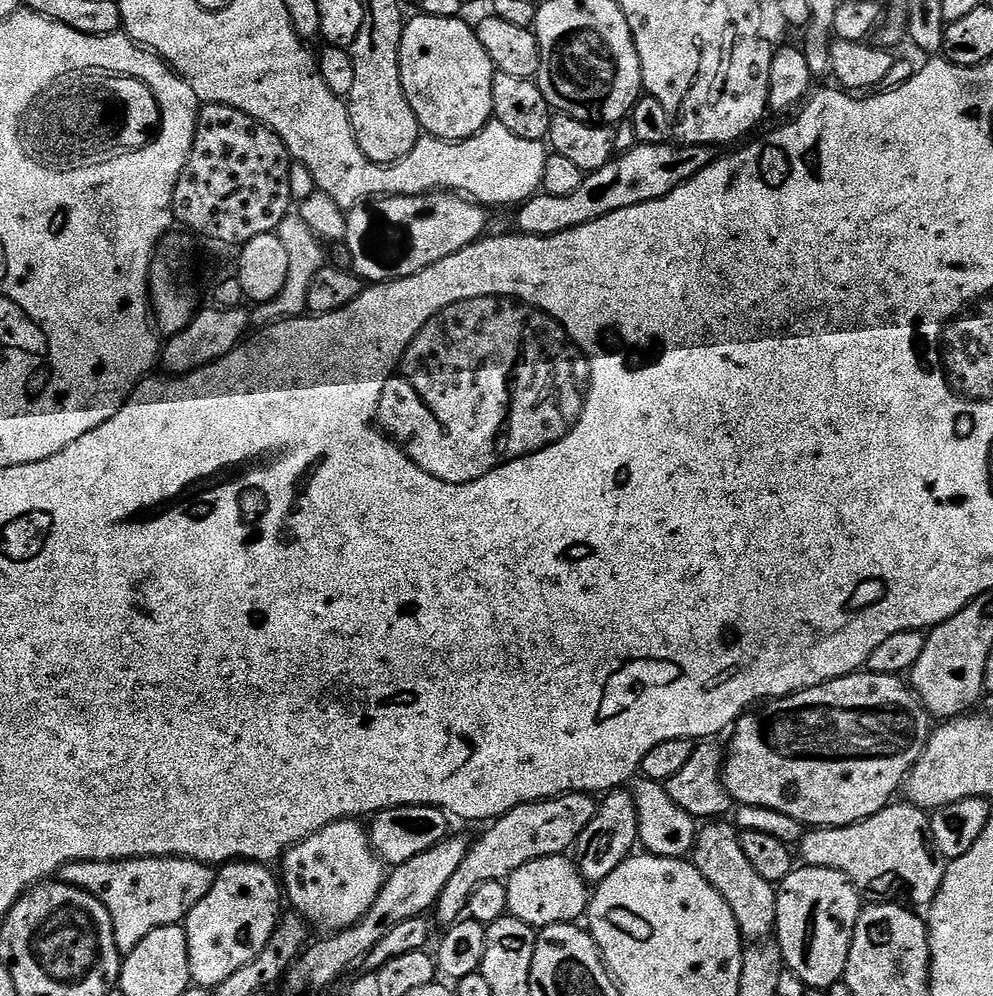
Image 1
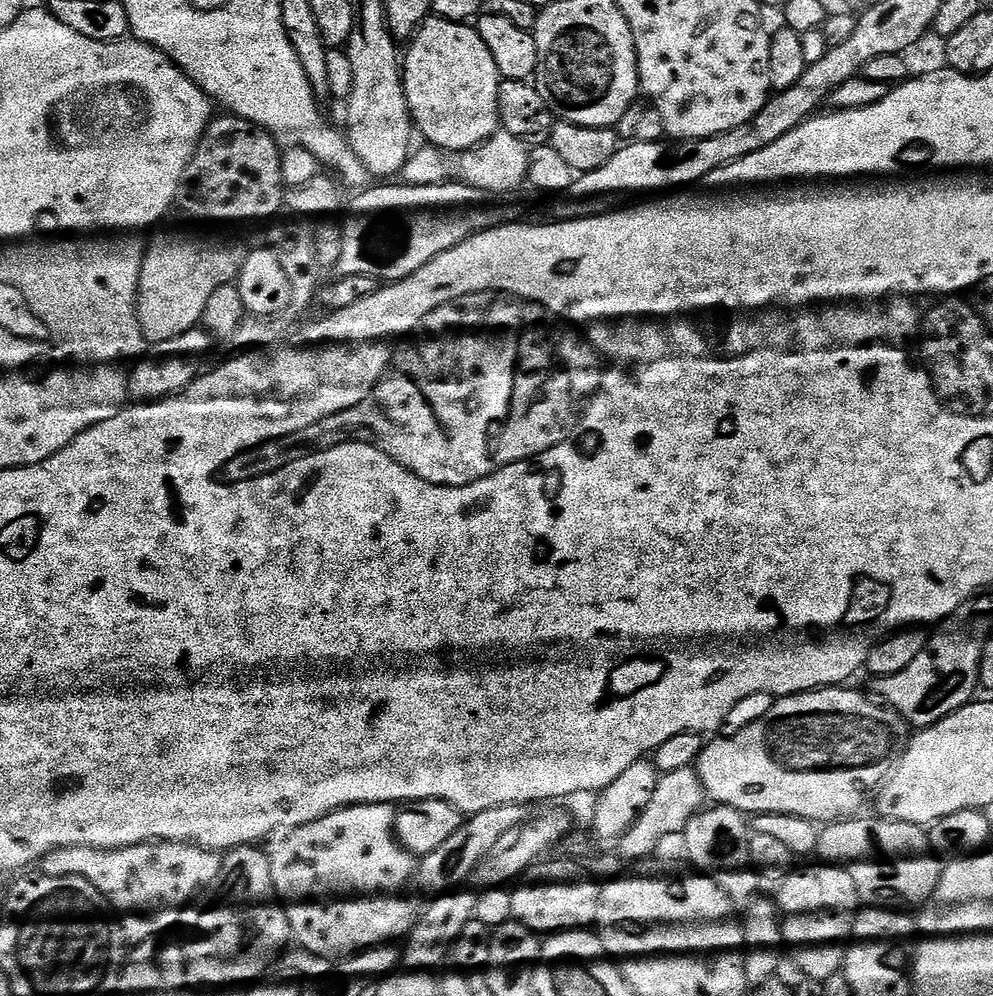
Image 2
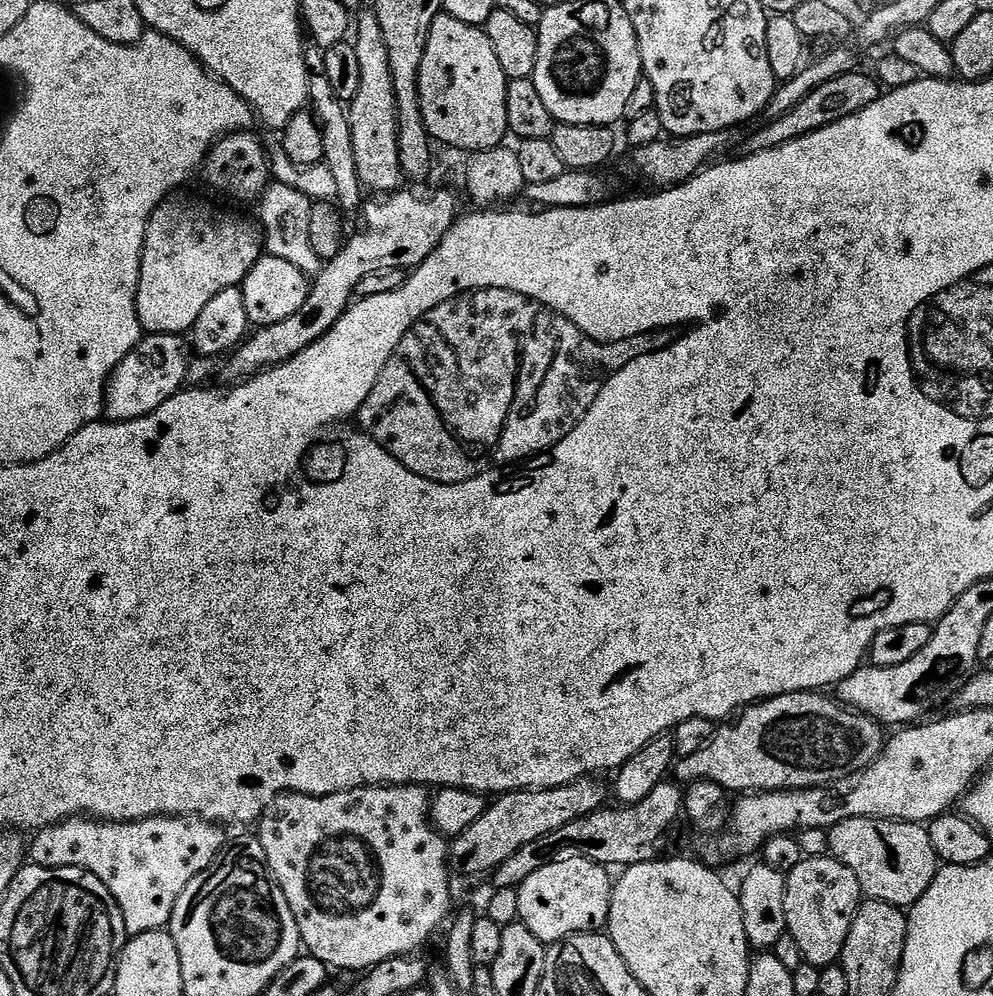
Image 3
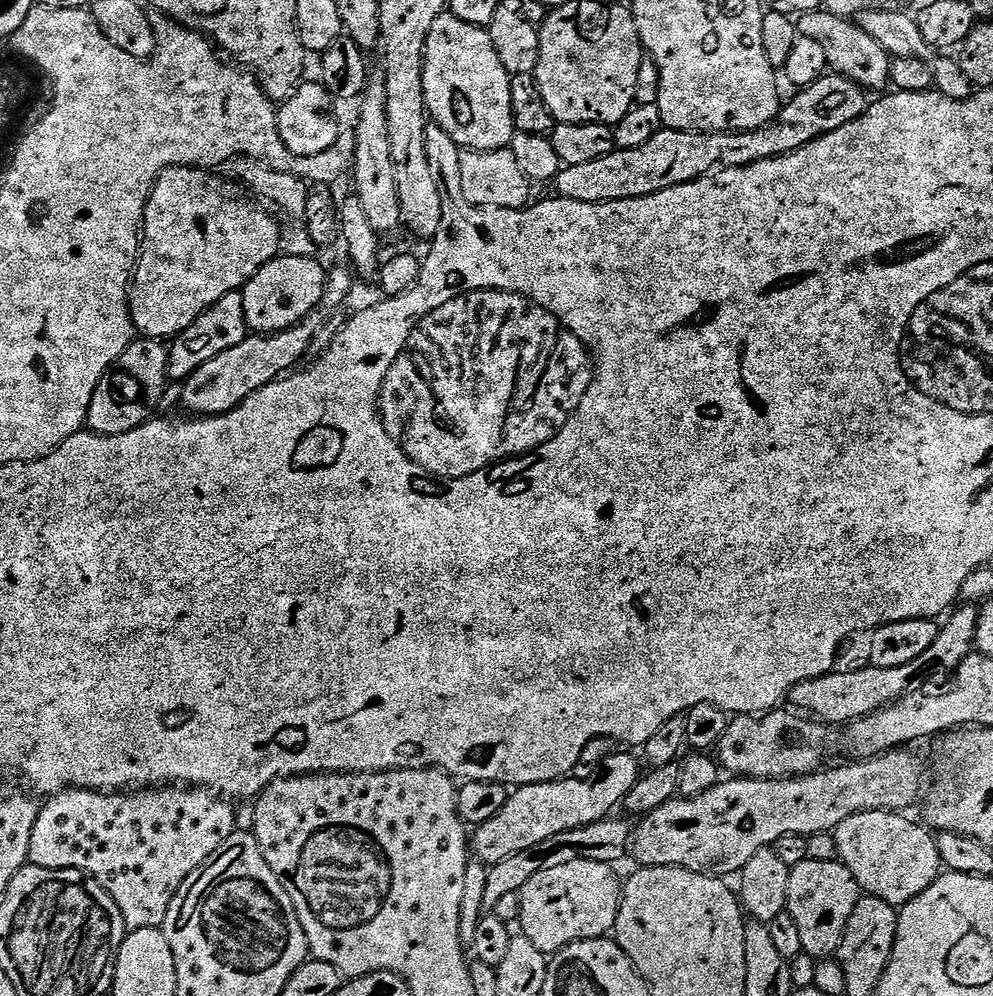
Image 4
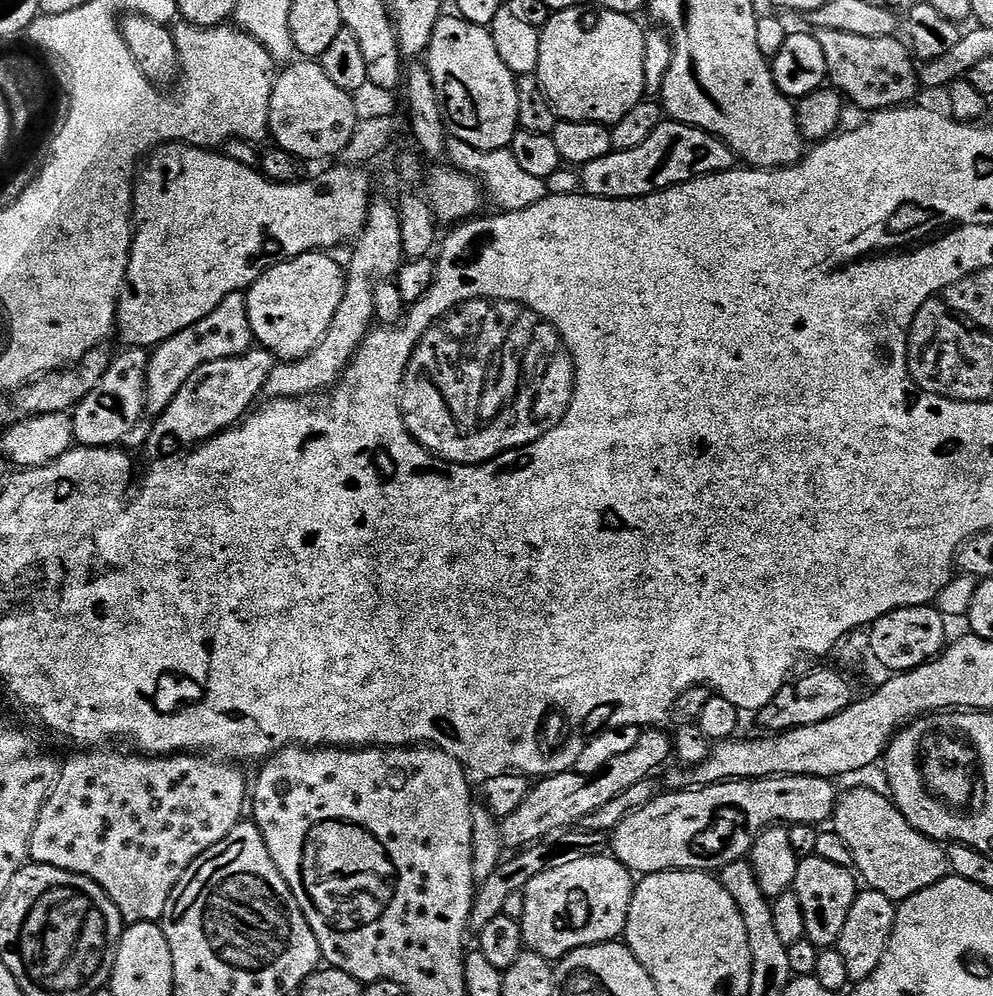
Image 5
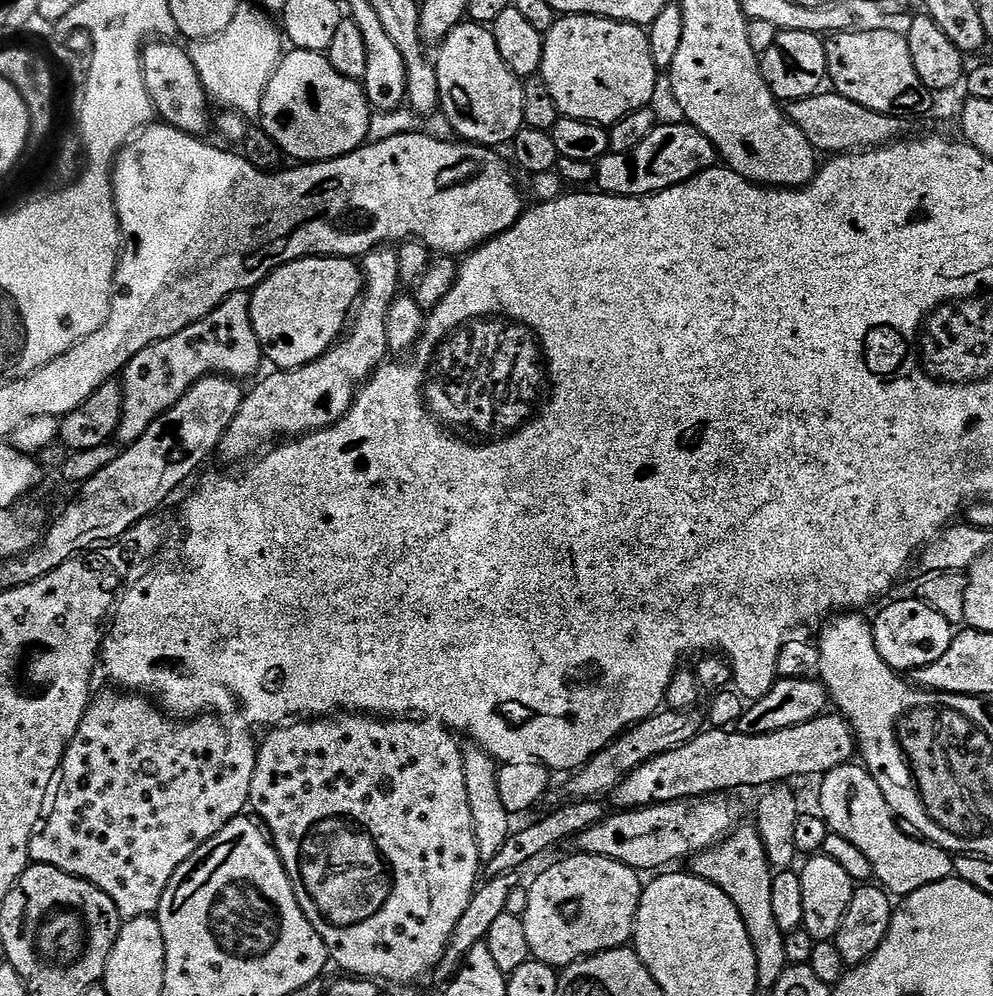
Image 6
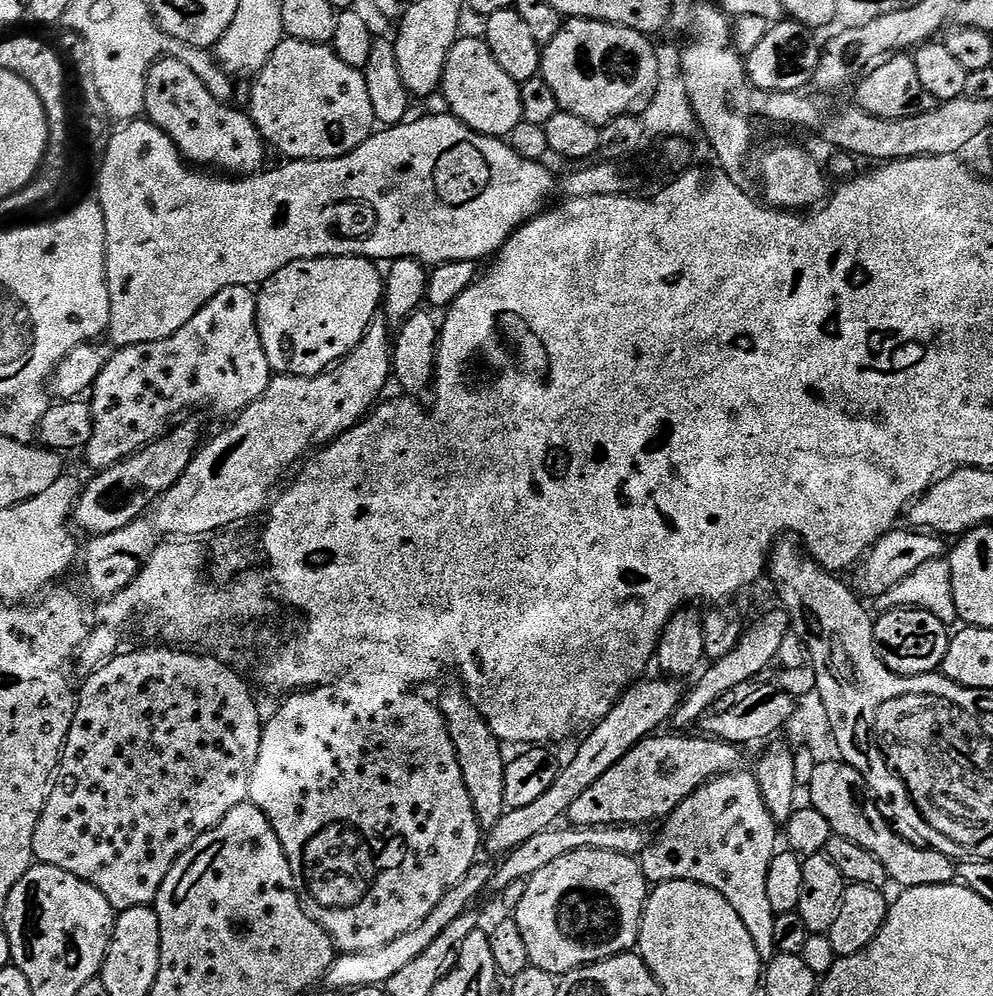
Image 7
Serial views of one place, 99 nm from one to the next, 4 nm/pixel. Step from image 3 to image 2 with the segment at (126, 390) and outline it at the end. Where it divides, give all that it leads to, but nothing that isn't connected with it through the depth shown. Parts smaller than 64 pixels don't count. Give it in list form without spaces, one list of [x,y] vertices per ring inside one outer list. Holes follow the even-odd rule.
[[[197,326],[186,330],[186,334],[178,334],[178,338],[166,338],[166,342],[151,345],[147,349],[146,358],[137,359],[131,365],[128,373],[129,397],[136,402],[151,402],[183,393],[184,389],[189,388],[192,381],[201,375],[205,367],[204,359],[207,358],[212,343],[212,333]]]

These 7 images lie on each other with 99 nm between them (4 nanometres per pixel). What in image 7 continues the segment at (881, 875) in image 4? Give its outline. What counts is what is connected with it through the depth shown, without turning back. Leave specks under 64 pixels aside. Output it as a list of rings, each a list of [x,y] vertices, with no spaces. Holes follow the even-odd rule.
[[[844,761],[817,764],[814,778],[806,789],[806,795],[812,799],[809,800],[811,807],[816,808],[818,814],[826,817],[826,822],[830,822],[835,835],[862,846],[862,850],[874,854],[874,858],[878,858],[878,862],[886,866],[886,874],[893,885],[900,884],[901,889],[942,886],[953,883],[957,879],[957,865],[946,854],[935,852],[933,848],[900,837],[903,835],[884,815],[876,802],[876,797],[868,789],[866,778],[862,778],[862,774],[854,770],[854,766]]]

